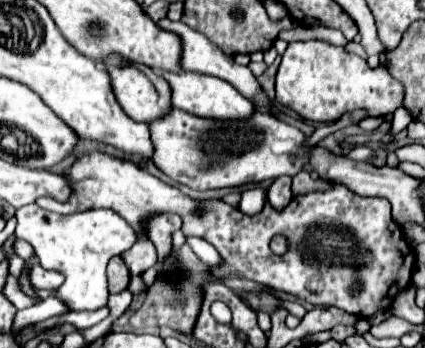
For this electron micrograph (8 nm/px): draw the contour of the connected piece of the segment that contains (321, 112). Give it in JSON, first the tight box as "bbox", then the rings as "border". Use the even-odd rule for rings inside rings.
{"bbox":[275,40,403,122],"border":[[[325,40],[289,42],[283,52],[275,88],[281,106],[287,106],[311,122],[337,122],[353,110],[365,110],[367,116],[385,116],[403,104],[403,86],[391,78],[387,68],[369,68],[363,58]]]}

